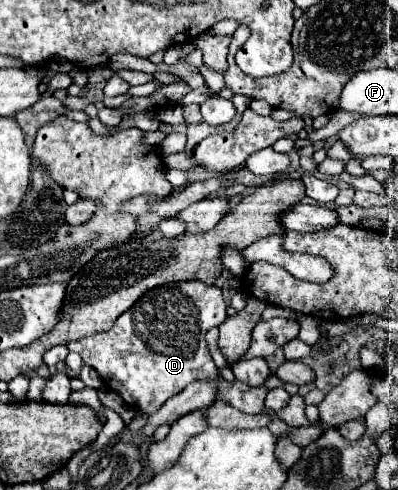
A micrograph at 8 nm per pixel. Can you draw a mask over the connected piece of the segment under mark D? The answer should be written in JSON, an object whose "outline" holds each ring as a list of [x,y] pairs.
{"outline":[[[182,281],[182,283],[170,283],[164,287],[156,287],[142,295],[126,313],[122,313],[116,323],[102,333],[82,337],[68,345],[70,351],[76,351],[82,355],[82,361],[90,367],[94,367],[102,379],[102,383],[108,389],[116,389],[118,395],[124,399],[124,403],[142,413],[156,413],[158,407],[162,407],[170,397],[178,395],[190,381],[216,381],[218,385],[217,399],[224,399],[234,409],[242,413],[260,415],[264,413],[264,397],[268,393],[268,387],[250,387],[246,383],[236,381],[228,383],[226,380],[216,379],[216,365],[212,361],[212,355],[206,345],[206,333],[208,329],[220,325],[226,321],[226,303],[222,297],[222,291],[216,285],[206,285],[200,281]]]}

